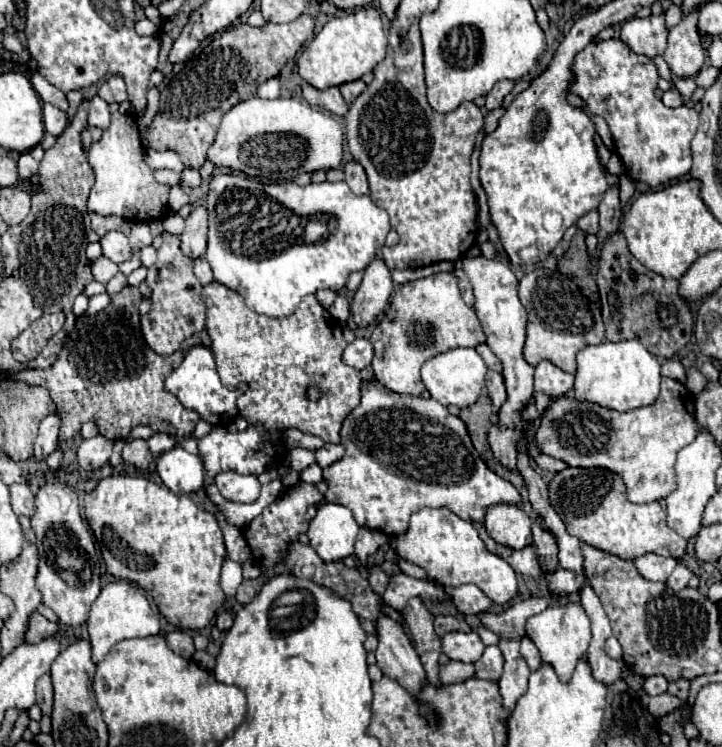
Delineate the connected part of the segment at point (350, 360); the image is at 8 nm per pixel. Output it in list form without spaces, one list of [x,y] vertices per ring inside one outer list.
[[[354,339],[354,341],[344,349],[344,361],[346,361],[350,367],[358,369],[358,371],[370,367],[372,359],[374,359],[374,347],[372,347],[372,343],[370,343],[368,339]]]

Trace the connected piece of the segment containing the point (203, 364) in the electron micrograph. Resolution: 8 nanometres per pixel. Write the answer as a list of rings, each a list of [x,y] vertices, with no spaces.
[[[194,345],[186,355],[184,355],[184,361],[180,363],[178,369],[174,369],[170,373],[170,377],[166,379],[166,385],[164,385],[170,393],[174,393],[180,403],[186,407],[186,409],[194,409],[198,411],[198,415],[210,423],[212,427],[228,427],[236,417],[238,417],[238,407],[236,407],[236,399],[240,394],[239,391],[234,389],[228,389],[220,383],[220,375],[218,375],[218,369],[216,369],[216,361],[214,361],[214,355],[208,347],[204,345]]]

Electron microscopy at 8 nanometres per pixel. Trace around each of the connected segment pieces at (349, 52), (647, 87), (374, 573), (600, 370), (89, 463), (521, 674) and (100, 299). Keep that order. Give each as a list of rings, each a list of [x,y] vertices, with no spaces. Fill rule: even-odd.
[[[362,7],[330,19],[298,57],[298,73],[316,89],[342,85],[370,73],[386,55],[386,33],[374,7]]]
[[[608,39],[590,43],[588,49],[580,51],[574,59],[572,75],[570,91],[584,101],[588,113],[606,119],[616,153],[630,179],[660,187],[690,171],[690,141],[698,129],[698,113],[688,107],[670,109],[656,99],[658,71],[652,59],[630,53],[620,39]]]
[[[371,566],[368,569],[368,581],[371,588],[376,593],[384,593],[388,586],[389,575],[387,575],[380,566]]]
[[[640,341],[602,343],[578,353],[574,393],[578,401],[596,403],[612,411],[632,411],[656,401],[660,389],[660,363]]]
[[[98,435],[94,439],[84,439],[76,451],[80,467],[86,471],[100,469],[104,463],[108,463],[108,459],[112,455],[112,447],[114,447],[114,441],[102,437],[102,435]]]
[[[500,639],[498,647],[502,649],[504,655],[504,673],[498,681],[500,685],[500,695],[504,699],[506,707],[514,707],[518,697],[522,697],[522,693],[526,693],[526,685],[528,685],[528,675],[530,669],[524,661],[524,657],[520,655],[520,639]]]
[[[102,293],[102,295],[94,295],[94,297],[90,297],[90,305],[88,305],[88,311],[78,319],[78,325],[86,319],[86,315],[92,315],[92,313],[98,313],[98,311],[102,311],[106,305],[110,303],[110,295],[108,293]]]

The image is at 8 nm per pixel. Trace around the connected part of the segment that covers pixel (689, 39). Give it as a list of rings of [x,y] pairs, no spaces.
[[[694,7],[682,21],[670,29],[668,47],[664,51],[664,61],[672,69],[676,77],[696,77],[706,61],[706,51],[700,45],[698,35],[698,13],[700,9]]]

